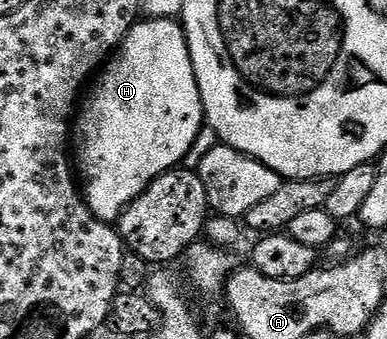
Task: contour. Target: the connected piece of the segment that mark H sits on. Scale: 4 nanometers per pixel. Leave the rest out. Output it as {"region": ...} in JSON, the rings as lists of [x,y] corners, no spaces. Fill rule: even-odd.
{"region":[[[145,17],[134,23],[116,54],[100,68],[96,79],[92,84],[93,92],[84,96],[76,112],[71,139],[75,144],[75,163],[83,180],[85,203],[96,219],[113,225],[131,201],[142,195],[163,172],[180,168],[184,164],[181,162],[189,159],[195,137],[199,137],[201,128],[206,126],[205,106],[199,93],[185,28],[176,18]]]}

